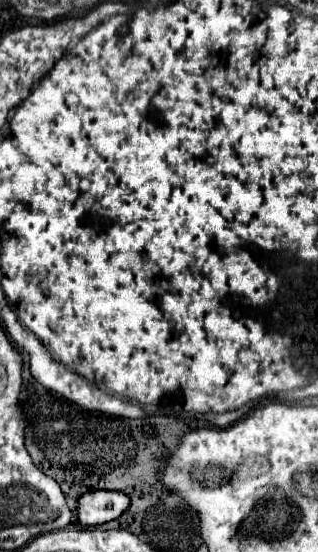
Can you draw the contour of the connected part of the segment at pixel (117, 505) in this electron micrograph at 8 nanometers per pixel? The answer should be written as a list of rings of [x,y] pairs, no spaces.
[[[91,491],[77,501],[77,521],[83,527],[95,527],[117,519],[129,507],[129,497],[117,491]]]

